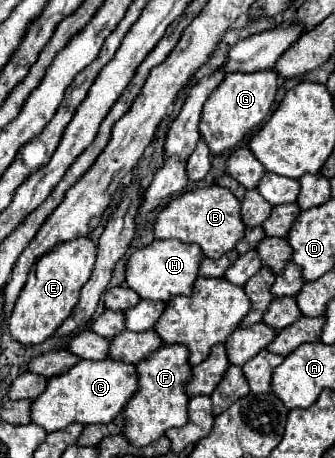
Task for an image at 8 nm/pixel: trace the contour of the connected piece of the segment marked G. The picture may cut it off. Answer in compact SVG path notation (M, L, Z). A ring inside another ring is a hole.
M272 69L258 73L232 73L218 85L218 89L204 103L202 119L198 125L200 135L210 147L210 153L214 157L234 149L246 135L252 135L264 123L274 103L276 89L278 89L278 75Z

